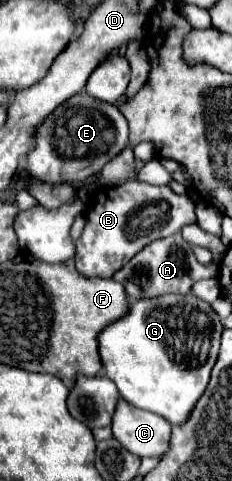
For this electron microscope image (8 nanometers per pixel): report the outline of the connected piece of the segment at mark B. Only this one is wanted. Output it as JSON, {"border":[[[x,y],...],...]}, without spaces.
{"border":[[[128,181],[114,187],[98,189],[84,209],[86,225],[76,241],[76,269],[84,277],[112,277],[138,251],[156,239],[178,233],[184,225],[196,221],[194,201],[176,195],[168,185],[158,187],[144,181]]]}

